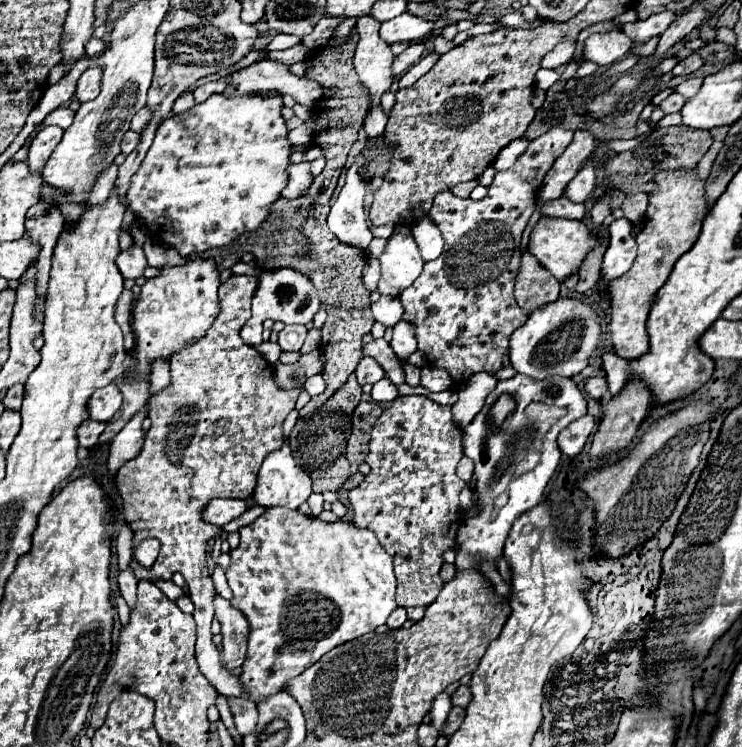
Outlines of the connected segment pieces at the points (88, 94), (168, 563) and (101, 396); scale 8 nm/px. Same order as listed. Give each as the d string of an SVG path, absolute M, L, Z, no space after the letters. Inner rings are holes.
M93 65L93 67L89 67L89 69L79 77L75 97L77 97L81 103L83 103L83 101L91 101L91 99L95 99L95 97L99 95L101 75L103 75L103 67Z
M229 277L225 283L219 287L219 303L221 303L221 313L215 319L211 331L193 343L191 347L185 347L183 351L171 355L171 385L161 391L159 395L149 399L149 419L151 419L151 429L147 431L145 445L141 453L125 463L119 473L117 473L117 489L123 497L125 503L125 521L133 529L133 543L139 543L141 539L155 537L161 541L161 553L151 569L141 567L135 559L131 561L131 567L135 569L137 579L171 579L175 571L179 571L189 589L189 597L195 605L195 623L197 623L197 663L201 673L213 683L213 687L227 695L227 697L247 697L243 691L243 685L237 675L233 675L223 659L221 651L213 643L213 633L211 633L211 621L215 615L213 599L217 595L213 579L207 569L207 541L215 537L221 529L209 523L203 523L201 513L203 507L215 499L215 497L237 497L237 499L247 499L249 489L255 489L255 479L259 473L259 467L263 459L275 451L275 447L283 445L283 421L285 417L295 409L295 401L299 397L299 389L279 389L273 381L273 371L271 363L263 359L263 355L247 345L241 339L241 327L247 323L251 317L251 299L257 287L257 277ZM179 425L189 425L191 433L169 433L169 429L175 429Z
M115 383L93 393L89 401L89 417L95 421L109 421L121 407L123 395Z

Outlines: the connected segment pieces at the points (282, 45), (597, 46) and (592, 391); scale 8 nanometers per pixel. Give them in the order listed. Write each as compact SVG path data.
M275 35L271 39L271 43L265 47L265 51L275 51L275 49L289 49L293 45L301 43L299 37L291 37L291 35Z
M623 31L595 33L583 43L583 57L605 67L619 61L631 49L631 45L633 41Z
M591 377L585 383L585 391L589 393L589 397L593 397L595 401L601 401L607 395L607 383L603 377Z

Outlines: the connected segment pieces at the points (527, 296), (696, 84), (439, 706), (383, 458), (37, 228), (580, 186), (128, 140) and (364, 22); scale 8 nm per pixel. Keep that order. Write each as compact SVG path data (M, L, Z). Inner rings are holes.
M523 253L521 269L515 283L517 305L527 315L531 315L535 309L557 301L559 289L561 283L545 267L541 267L539 261L531 257L531 253Z
M689 77L689 79L685 79L683 83L679 83L679 85L675 87L675 91L681 93L685 99L691 99L691 97L699 91L701 83L703 83L703 79L699 79L699 77Z
M441 693L441 695L435 697L435 703L431 707L431 715L433 715L433 727L437 727L437 731L443 729L451 707L453 707L451 705L451 697L447 693Z
M397 397L393 405L379 415L371 429L369 453L365 459L371 471L365 475L363 483L349 491L349 503L355 511L353 525L373 531L383 549L395 557L399 607L427 609L443 587L443 581L439 577L439 569L445 563L443 553L455 547L457 531L463 523L463 515L459 509L459 491L465 483L455 473L461 457L461 429L457 423L453 423L451 407L437 405L429 397Z
M39 201L27 211L27 235L33 241L39 241L41 253L39 253L39 275L37 275L37 295L39 295L39 305L37 305L37 319L43 319L43 297L47 291L47 279L51 271L51 255L53 247L57 243L57 237L61 235L63 229L63 217L59 211L47 203Z
M587 159L583 163L583 169L579 169L577 175L565 187L565 197L575 203L583 203L585 199L589 199L593 187L595 187L595 169L591 159Z
M127 131L125 137L123 137L123 141L121 141L121 151L123 151L125 155L129 155L131 151L137 149L137 145L139 145L139 133Z
M359 17L357 19L357 33L359 43L355 49L353 65L359 81L371 91L371 107L379 105L381 95L393 83L393 59L391 47L379 37L381 23L375 17Z

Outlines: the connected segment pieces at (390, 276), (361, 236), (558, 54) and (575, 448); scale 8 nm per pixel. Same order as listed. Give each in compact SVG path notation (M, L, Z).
M393 233L387 239L383 253L379 255L379 263L381 279L377 291L381 295L397 297L419 277L425 261L411 235Z
M359 155L357 161L347 171L347 183L343 185L337 201L333 203L327 225L331 233L347 245L367 249L373 235L367 227L367 215L363 211L365 181L359 175L359 169L365 165L365 157Z
M564 39L553 51L549 51L543 57L543 67L545 69L557 69L557 67L567 64L574 54L576 43L577 40Z
M583 415L579 421L573 421L559 433L559 449L569 457L579 455L587 443L587 437L593 433L593 427L595 419L591 415Z

